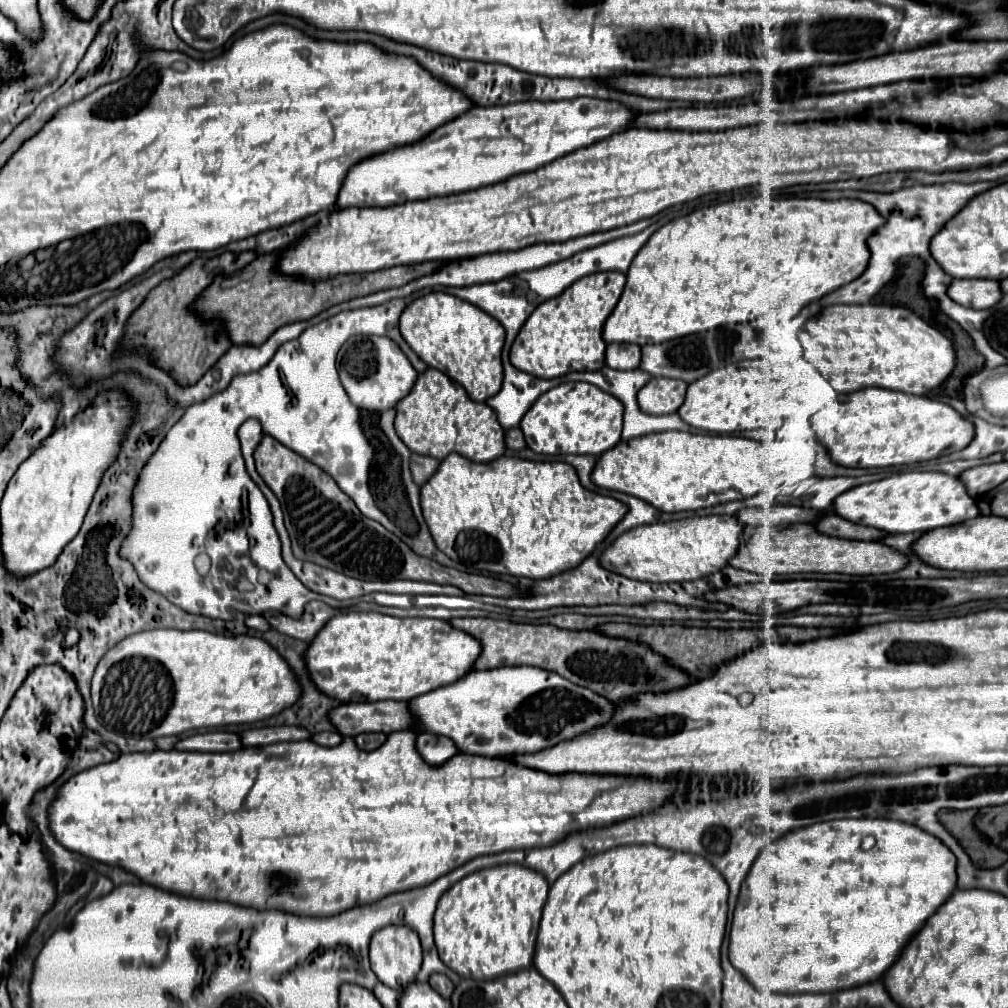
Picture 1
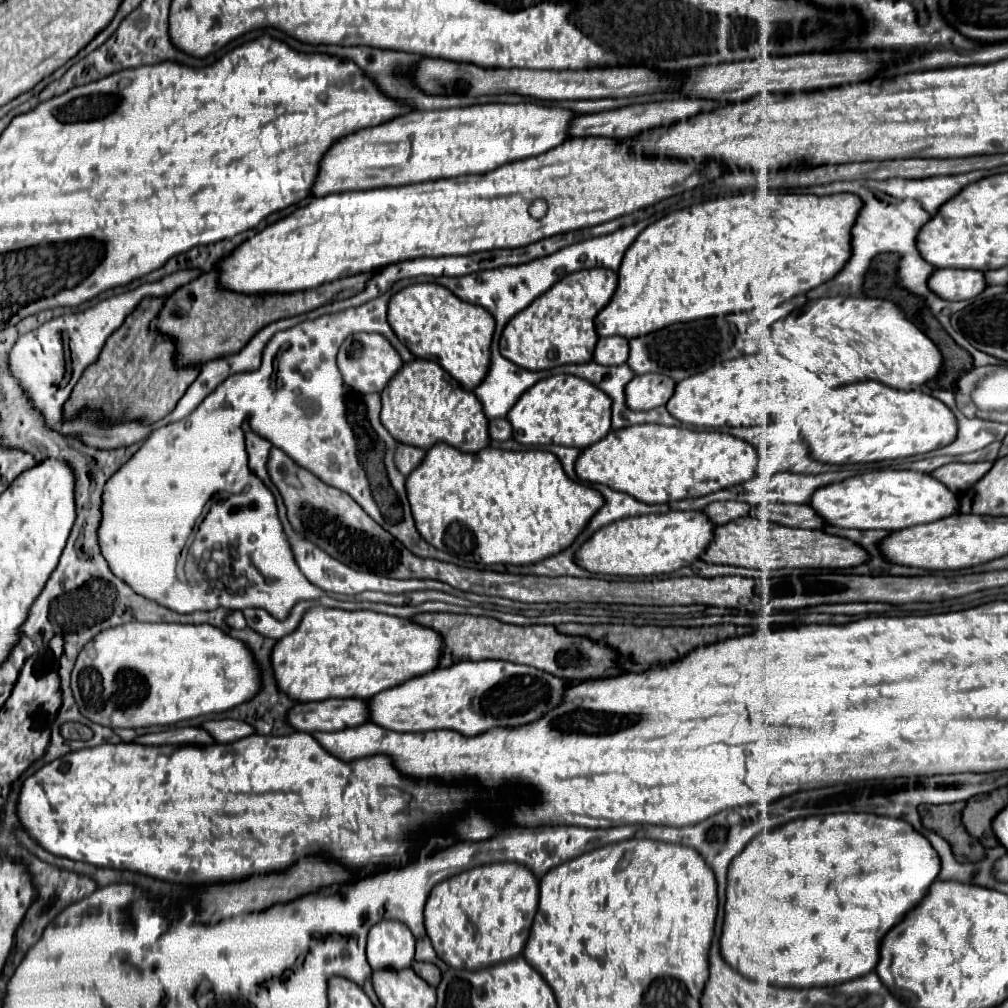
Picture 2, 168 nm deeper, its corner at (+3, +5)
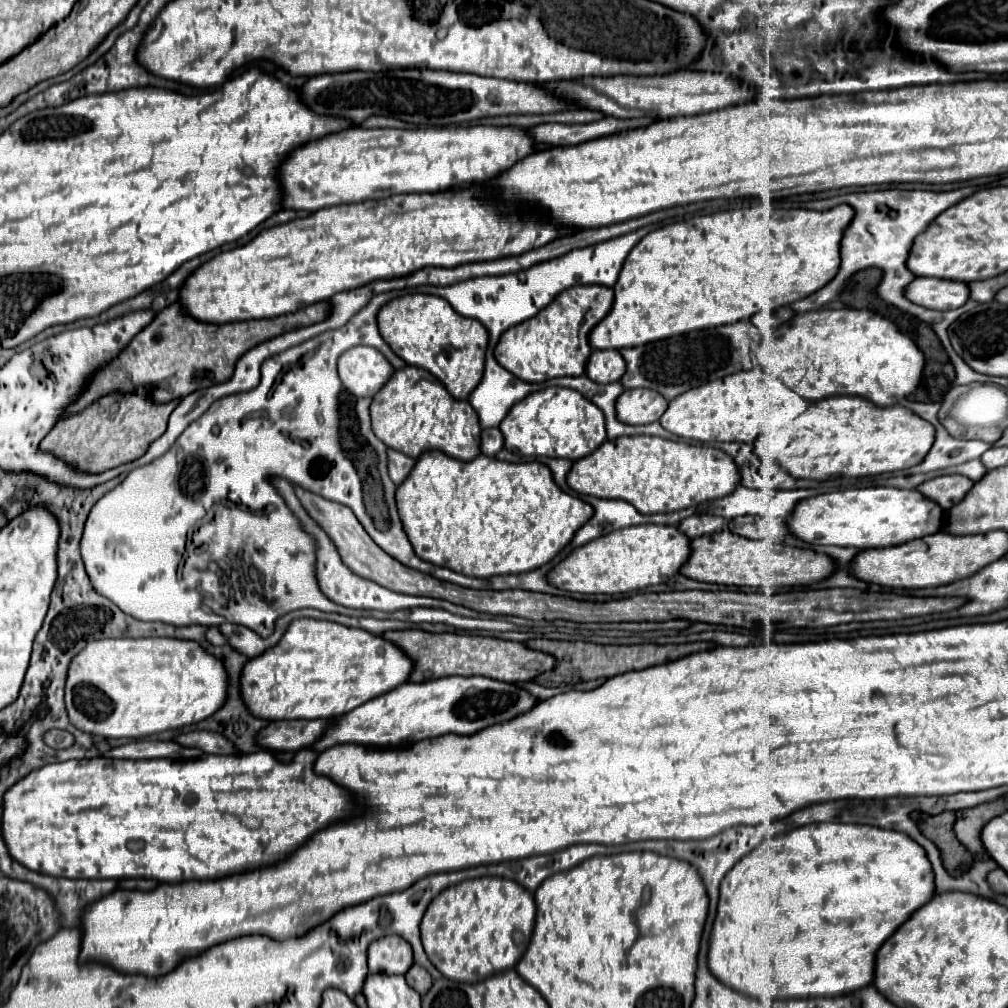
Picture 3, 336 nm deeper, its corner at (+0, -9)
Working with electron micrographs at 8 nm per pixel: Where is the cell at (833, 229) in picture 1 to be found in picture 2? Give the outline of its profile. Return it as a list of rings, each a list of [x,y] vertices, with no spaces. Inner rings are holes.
[[[744,193],[744,195],[732,195],[732,197],[722,197],[722,199],[712,199],[712,201],[704,201],[698,205],[692,205],[688,209],[680,209],[674,211],[662,219],[658,219],[656,223],[648,225],[638,239],[634,241],[634,245],[630,245],[630,249],[624,255],[622,267],[618,271],[618,289],[612,297],[612,301],[596,315],[596,331],[599,337],[608,337],[608,335],[620,335],[626,339],[634,339],[658,329],[664,329],[666,325],[672,323],[686,323],[686,321],[696,321],[696,319],[706,319],[706,317],[716,317],[716,315],[728,315],[728,313],[738,313],[738,311],[748,311],[754,307],[778,307],[784,301],[790,301],[796,295],[808,293],[810,289],[834,279],[834,275],[838,275],[844,265],[850,261],[852,257],[852,227],[854,221],[862,209],[862,199],[854,193],[836,193],[836,195],[826,195],[826,197],[818,197],[818,195],[782,195],[782,193]]]

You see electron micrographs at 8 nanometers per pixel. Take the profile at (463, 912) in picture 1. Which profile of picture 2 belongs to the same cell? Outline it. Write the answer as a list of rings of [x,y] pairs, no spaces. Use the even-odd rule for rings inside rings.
[[[492,863],[438,883],[424,909],[428,937],[442,961],[454,969],[484,969],[522,955],[538,909],[540,885],[520,863]]]

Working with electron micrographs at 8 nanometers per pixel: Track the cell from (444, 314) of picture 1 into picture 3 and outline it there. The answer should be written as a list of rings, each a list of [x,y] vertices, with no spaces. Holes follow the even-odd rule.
[[[409,293],[391,299],[377,315],[381,337],[389,343],[393,353],[407,365],[423,367],[447,387],[455,399],[467,399],[483,377],[485,349],[489,335],[477,319],[457,315],[449,303],[435,295]]]

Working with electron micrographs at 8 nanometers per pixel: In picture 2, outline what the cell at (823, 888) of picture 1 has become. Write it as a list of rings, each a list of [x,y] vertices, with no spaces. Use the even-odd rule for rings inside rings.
[[[834,813],[834,815],[816,815],[806,819],[794,819],[778,829],[764,831],[756,835],[746,849],[732,861],[728,871],[728,891],[726,891],[726,909],[724,909],[724,929],[720,939],[720,951],[724,961],[744,977],[752,981],[766,981],[776,987],[826,987],[850,981],[874,971],[878,963],[878,949],[882,937],[902,919],[922,897],[926,897],[930,885],[940,873],[940,857],[910,823],[894,817],[880,817],[872,813]]]

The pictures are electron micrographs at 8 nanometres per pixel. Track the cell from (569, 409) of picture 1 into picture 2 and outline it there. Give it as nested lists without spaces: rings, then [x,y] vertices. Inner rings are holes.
[[[552,375],[528,389],[510,409],[512,437],[522,445],[568,445],[586,449],[610,433],[610,397],[590,381],[574,375]]]

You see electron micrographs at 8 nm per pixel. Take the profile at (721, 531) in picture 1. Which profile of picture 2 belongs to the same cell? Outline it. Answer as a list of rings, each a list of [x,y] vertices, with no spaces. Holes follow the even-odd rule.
[[[668,511],[668,513],[656,513],[656,515],[640,515],[640,517],[626,517],[612,525],[602,527],[596,531],[576,553],[576,563],[584,567],[590,573],[602,573],[602,575],[620,575],[620,577],[656,577],[656,575],[668,575],[682,567],[690,567],[694,561],[702,557],[702,553],[708,549],[708,545],[714,539],[716,525],[712,521],[706,521],[706,513],[702,511]]]

